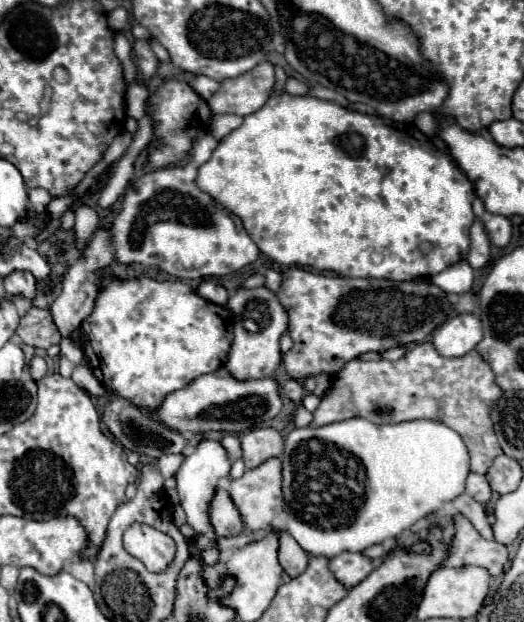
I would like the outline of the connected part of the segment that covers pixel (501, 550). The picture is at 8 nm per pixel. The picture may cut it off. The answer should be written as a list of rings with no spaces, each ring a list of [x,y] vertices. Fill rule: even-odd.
[[[455,514],[453,524],[455,534],[449,546],[449,556],[441,566],[459,568],[475,564],[485,568],[491,576],[499,576],[507,562],[507,548],[497,542],[487,542],[463,514]]]

